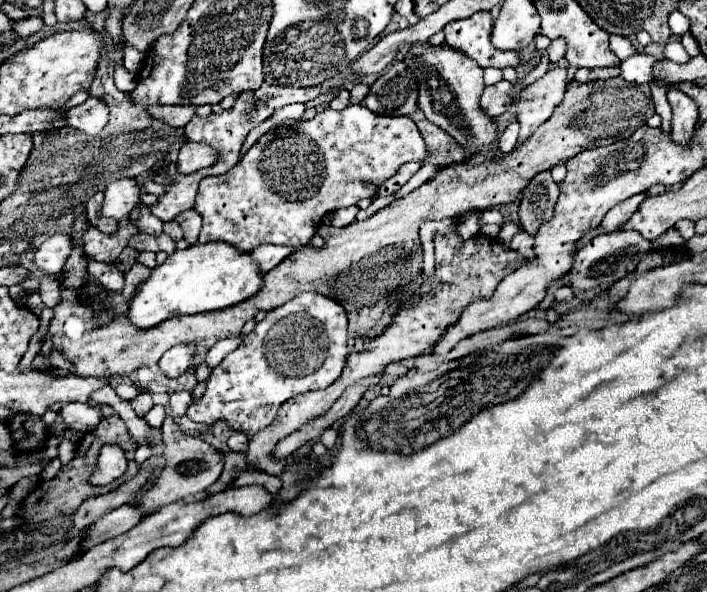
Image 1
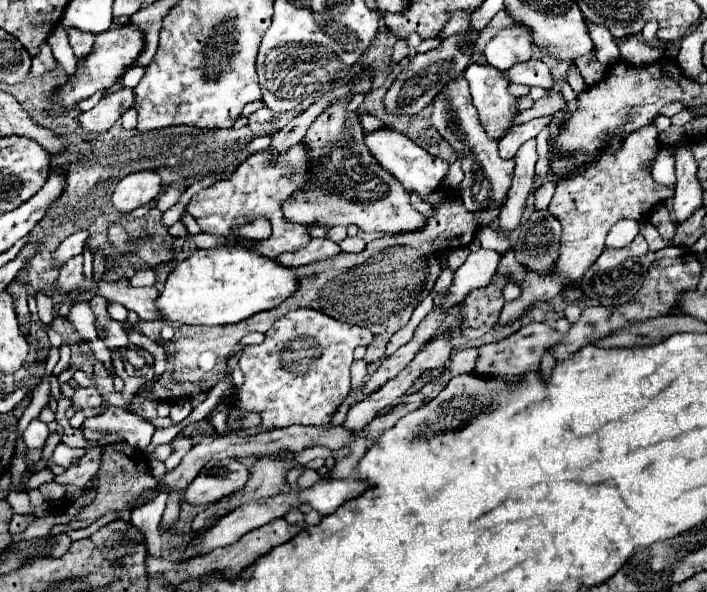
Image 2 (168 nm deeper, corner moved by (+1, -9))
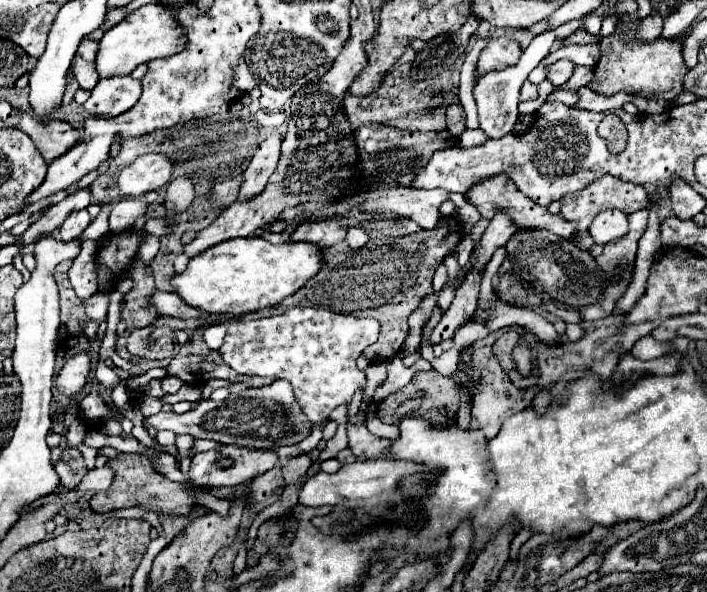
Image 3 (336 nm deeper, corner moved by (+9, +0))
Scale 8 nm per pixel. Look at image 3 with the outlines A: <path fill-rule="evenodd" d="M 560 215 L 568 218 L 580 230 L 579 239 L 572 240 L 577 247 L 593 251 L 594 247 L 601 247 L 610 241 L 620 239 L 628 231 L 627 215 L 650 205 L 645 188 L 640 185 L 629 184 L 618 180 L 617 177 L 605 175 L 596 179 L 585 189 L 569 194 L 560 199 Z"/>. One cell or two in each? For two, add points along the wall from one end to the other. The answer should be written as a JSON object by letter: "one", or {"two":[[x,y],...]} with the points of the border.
{"A":{"two":[[626,215],[617,208],[606,208],[599,212],[588,225],[588,233],[595,245]]}}

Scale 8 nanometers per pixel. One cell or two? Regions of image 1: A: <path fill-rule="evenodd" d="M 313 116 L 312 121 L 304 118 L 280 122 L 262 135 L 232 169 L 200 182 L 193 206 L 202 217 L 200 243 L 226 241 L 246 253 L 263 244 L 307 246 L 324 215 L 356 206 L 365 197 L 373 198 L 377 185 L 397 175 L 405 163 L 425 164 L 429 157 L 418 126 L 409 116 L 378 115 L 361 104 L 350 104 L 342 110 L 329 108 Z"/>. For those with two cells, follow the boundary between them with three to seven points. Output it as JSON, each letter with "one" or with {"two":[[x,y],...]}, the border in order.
{"A":"one"}

